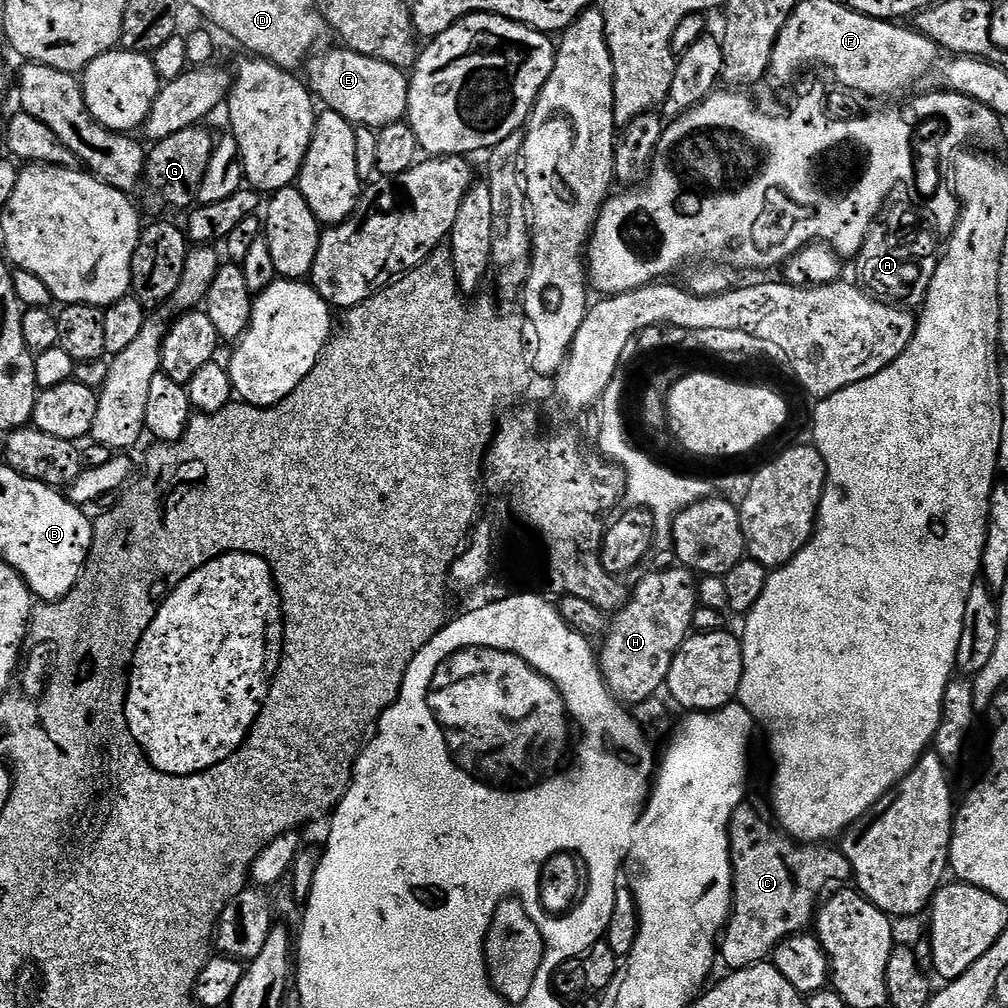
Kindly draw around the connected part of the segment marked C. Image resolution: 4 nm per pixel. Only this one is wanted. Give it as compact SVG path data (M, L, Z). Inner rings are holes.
M738 814L730 822L728 837L732 851L732 915L718 941L718 956L725 969L750 968L765 963L777 946L788 936L797 936L813 923L818 911L816 876L833 876L836 880L849 879L852 867L843 851L819 843L799 843L785 834L771 819L764 816Z

